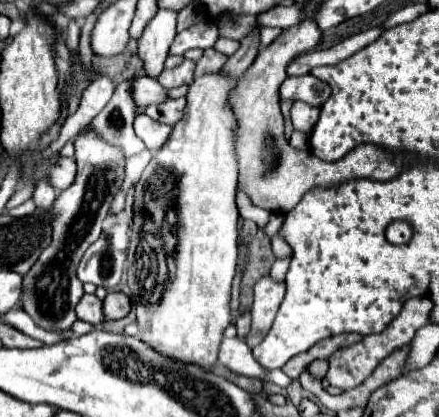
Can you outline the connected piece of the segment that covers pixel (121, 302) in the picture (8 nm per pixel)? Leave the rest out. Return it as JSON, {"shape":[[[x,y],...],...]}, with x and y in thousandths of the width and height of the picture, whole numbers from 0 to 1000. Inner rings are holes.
{"shape":[[[246,703],[232,731],[232,746],[237,746],[241,770],[278,765],[296,746],[296,717],[282,703]]]}

